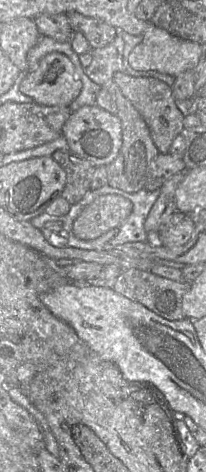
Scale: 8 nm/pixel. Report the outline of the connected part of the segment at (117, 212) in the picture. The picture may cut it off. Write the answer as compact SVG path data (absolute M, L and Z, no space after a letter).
M107 194L85 206L73 222L72 232L81 240L93 240L117 228L131 214L132 203L119 195Z

